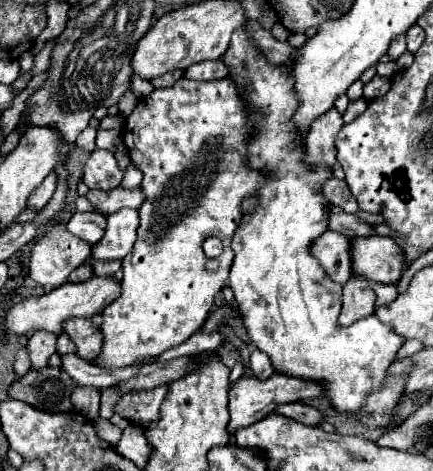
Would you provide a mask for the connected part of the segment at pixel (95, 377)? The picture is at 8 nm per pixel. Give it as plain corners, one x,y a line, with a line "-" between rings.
62,355
60,359
62,359
60,367
68,371
68,375
74,379
76,385
92,385
98,389
124,383
136,377
140,371
140,367
120,367
120,371
104,371
104,367
86,363
78,355

